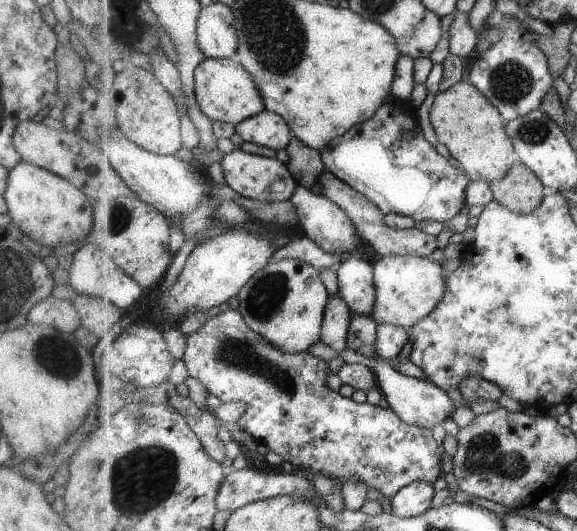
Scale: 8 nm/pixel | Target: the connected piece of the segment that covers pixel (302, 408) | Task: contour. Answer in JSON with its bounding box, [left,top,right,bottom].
[182,308,446,501]

